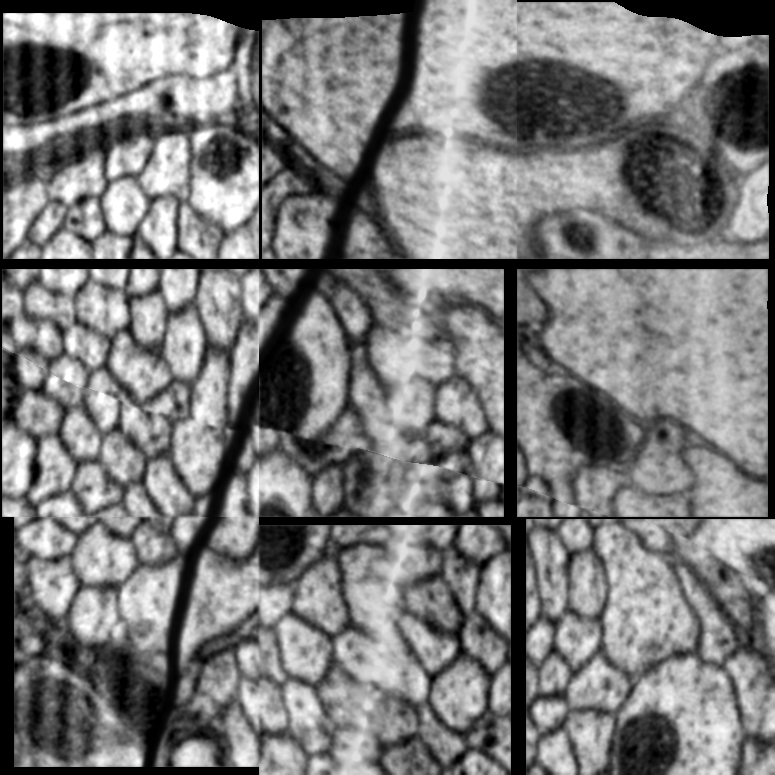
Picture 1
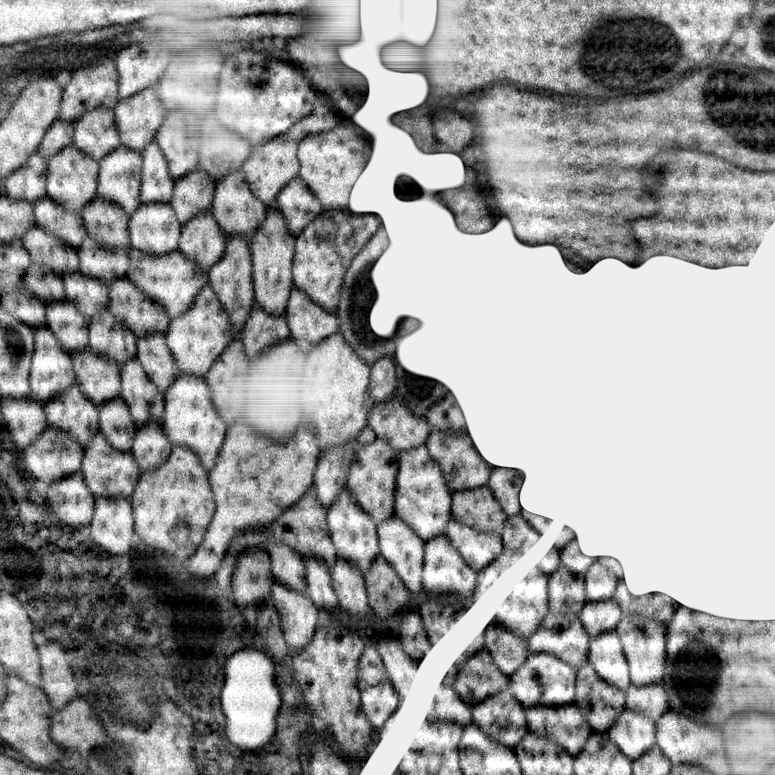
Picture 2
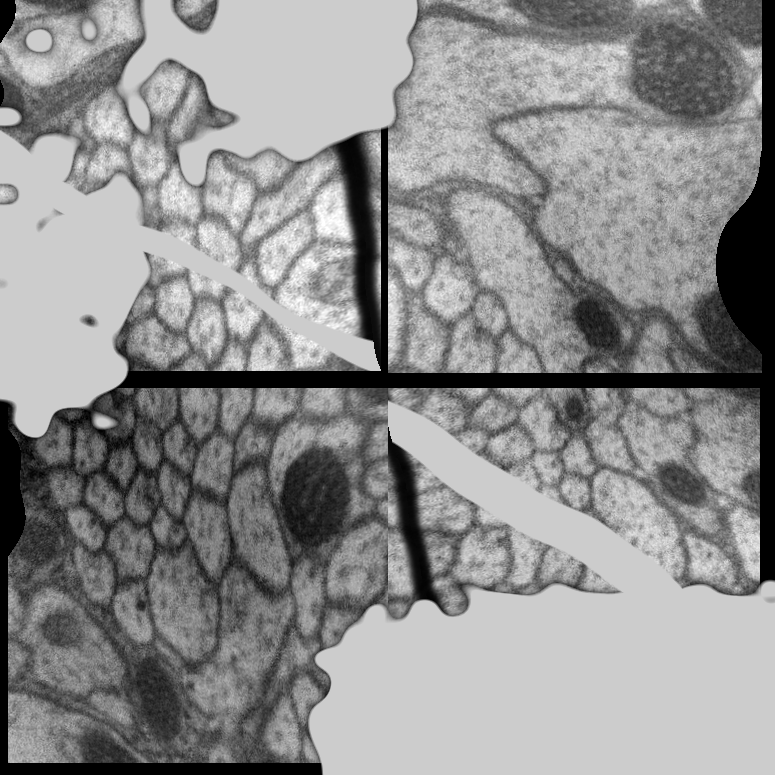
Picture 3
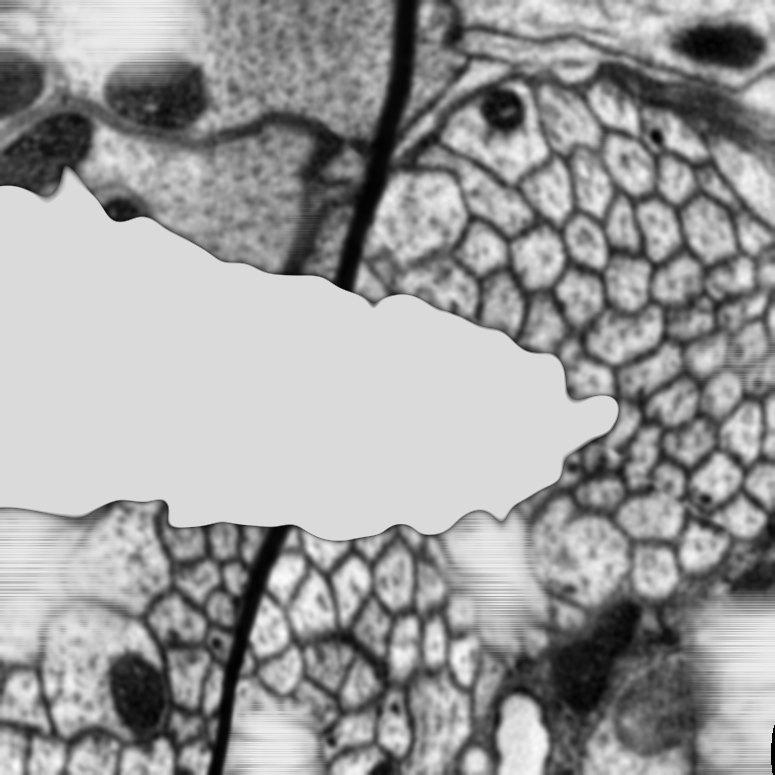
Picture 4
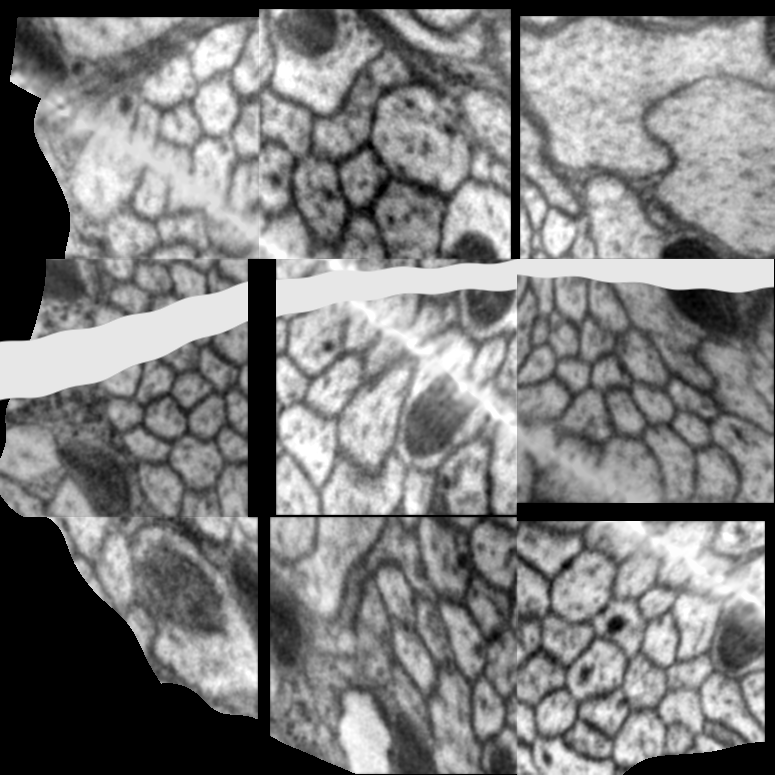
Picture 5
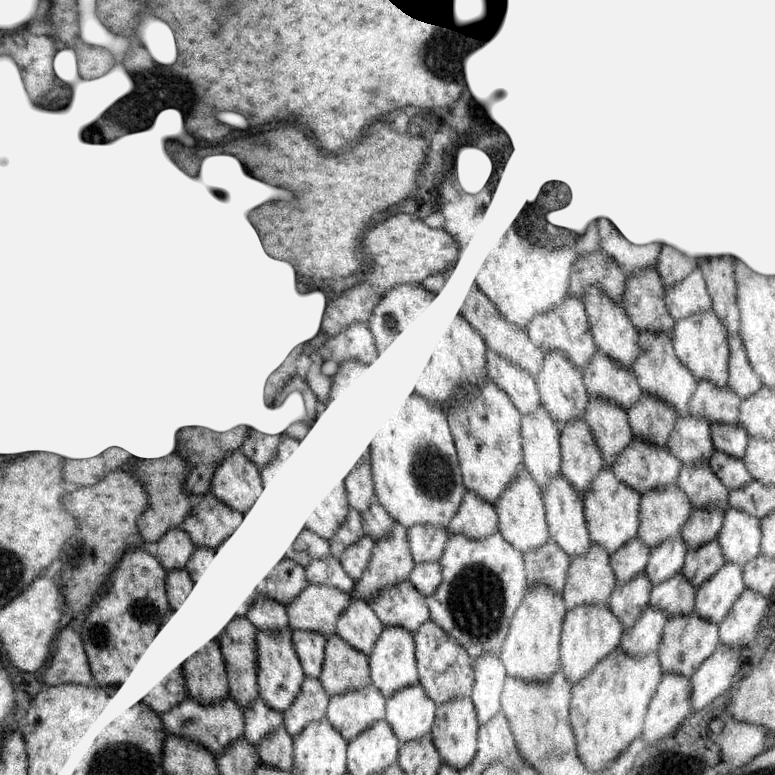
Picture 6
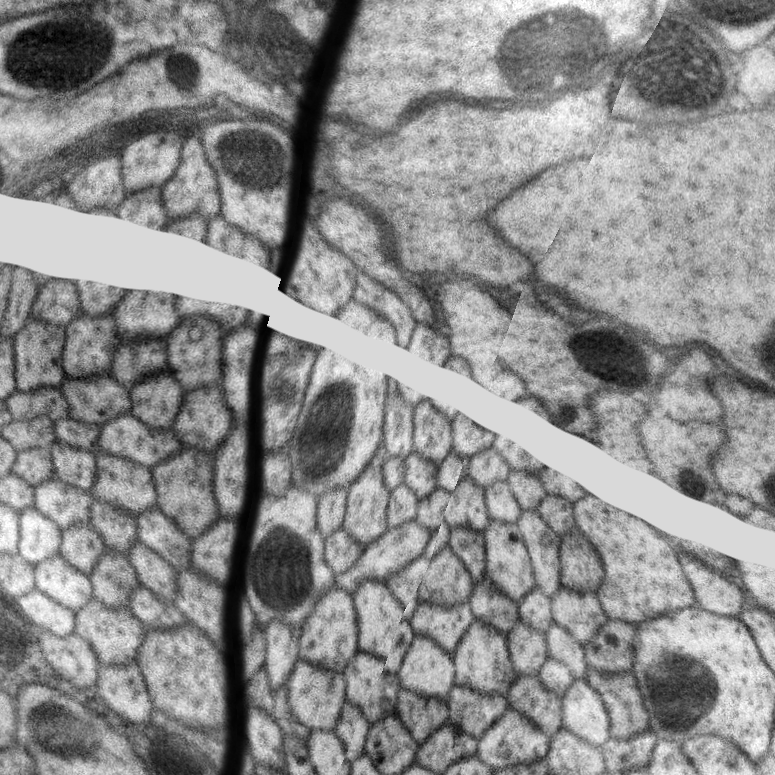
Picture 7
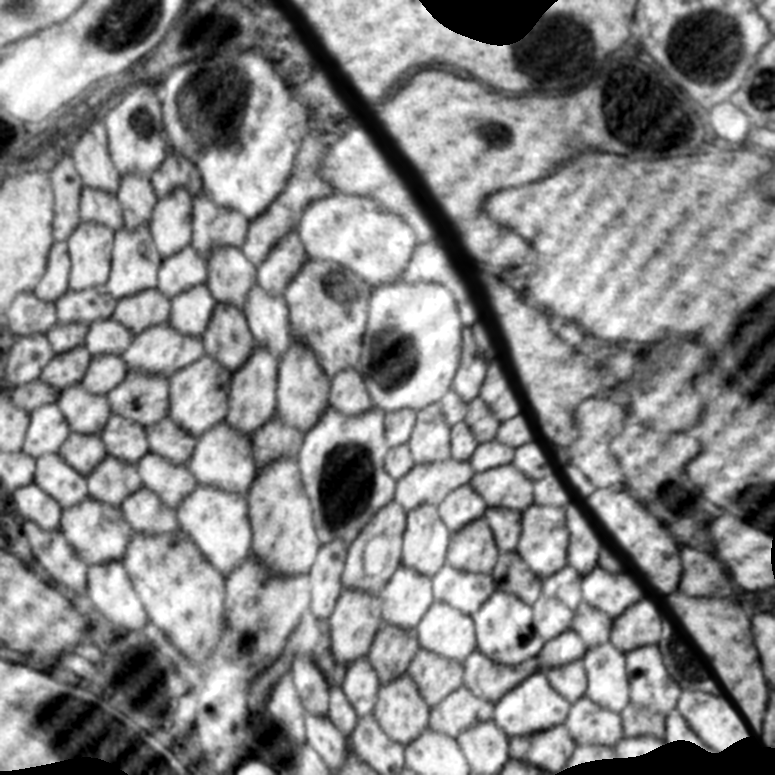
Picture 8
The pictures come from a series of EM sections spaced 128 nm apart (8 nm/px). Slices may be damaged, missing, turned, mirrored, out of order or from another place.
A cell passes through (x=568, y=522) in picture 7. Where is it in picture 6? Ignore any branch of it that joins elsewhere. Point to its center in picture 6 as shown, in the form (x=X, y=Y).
(x=179, y=589)

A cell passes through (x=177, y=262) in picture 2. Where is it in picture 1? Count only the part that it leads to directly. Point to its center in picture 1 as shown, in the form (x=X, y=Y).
(x=144, y=372)

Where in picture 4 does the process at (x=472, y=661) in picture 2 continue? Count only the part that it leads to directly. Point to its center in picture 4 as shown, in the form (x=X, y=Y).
(x=312, y=706)

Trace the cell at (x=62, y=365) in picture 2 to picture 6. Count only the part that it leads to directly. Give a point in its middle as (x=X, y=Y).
(x=736, y=537)

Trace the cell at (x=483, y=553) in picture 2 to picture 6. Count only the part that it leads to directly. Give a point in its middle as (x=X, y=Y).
(x=351, y=712)

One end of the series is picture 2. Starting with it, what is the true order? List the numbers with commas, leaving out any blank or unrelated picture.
2, 4, 1, 5, 7, 3, 8, 6

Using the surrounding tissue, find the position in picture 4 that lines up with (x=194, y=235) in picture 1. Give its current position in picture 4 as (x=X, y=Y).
(x=564, y=213)

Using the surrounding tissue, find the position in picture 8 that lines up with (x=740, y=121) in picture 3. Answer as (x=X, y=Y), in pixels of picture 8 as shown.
(x=728, y=156)

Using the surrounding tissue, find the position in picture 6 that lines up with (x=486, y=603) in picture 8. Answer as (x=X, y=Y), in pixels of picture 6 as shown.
(x=330, y=715)

